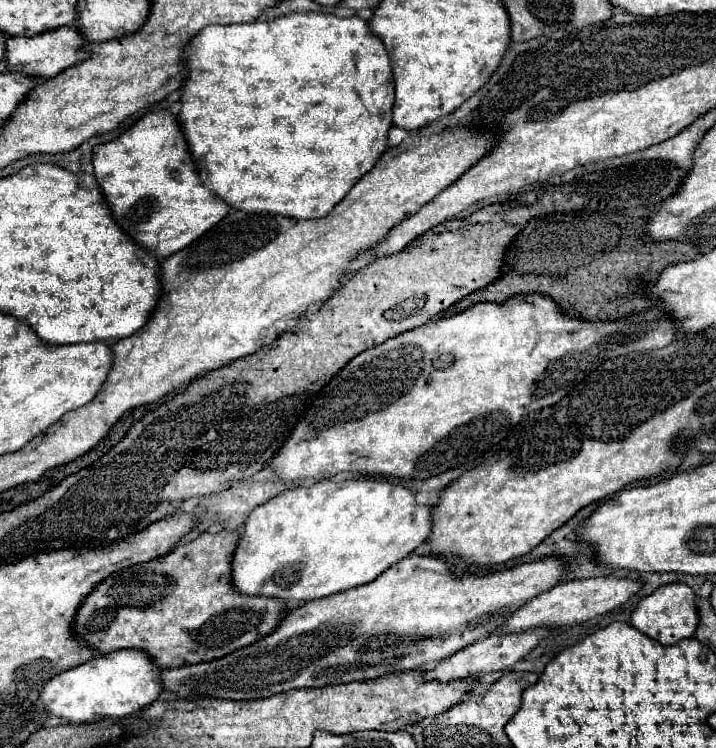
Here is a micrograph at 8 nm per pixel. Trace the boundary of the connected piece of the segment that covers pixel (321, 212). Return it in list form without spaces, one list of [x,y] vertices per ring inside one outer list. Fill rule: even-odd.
[[[289,13],[265,23],[243,23],[243,25],[211,25],[201,29],[183,47],[183,65],[187,69],[181,87],[181,111],[177,113],[177,123],[189,145],[189,153],[197,165],[199,179],[217,197],[221,197],[229,207],[245,213],[275,213],[291,219],[319,219],[325,217],[347,191],[365,175],[381,157],[387,147],[387,131],[391,123],[391,107],[395,99],[393,71],[389,65],[387,51],[383,43],[367,31],[367,21],[361,17],[337,17],[331,13]],[[387,101],[387,123],[383,117],[383,107]]]

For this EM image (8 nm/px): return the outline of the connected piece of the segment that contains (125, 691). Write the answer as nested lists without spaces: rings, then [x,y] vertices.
[[[121,649],[97,655],[91,661],[53,677],[41,691],[43,709],[73,723],[95,723],[107,717],[127,717],[151,705],[161,693],[161,669],[147,659],[147,653]]]

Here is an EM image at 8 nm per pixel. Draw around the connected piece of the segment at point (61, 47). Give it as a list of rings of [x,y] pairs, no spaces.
[[[67,25],[67,27],[59,27],[59,29],[51,29],[45,33],[39,33],[35,37],[7,37],[5,43],[5,61],[7,61],[7,71],[19,71],[23,75],[29,75],[33,79],[51,79],[57,73],[65,71],[67,67],[73,67],[75,63],[83,61],[83,57],[87,55],[85,49],[85,39],[79,37],[77,27],[75,25]]]

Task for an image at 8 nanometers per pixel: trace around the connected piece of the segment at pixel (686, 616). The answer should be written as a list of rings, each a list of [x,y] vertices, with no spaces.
[[[671,583],[657,587],[651,595],[643,597],[631,613],[631,625],[663,645],[675,645],[685,637],[693,637],[697,623],[699,623],[697,595],[685,583]]]

